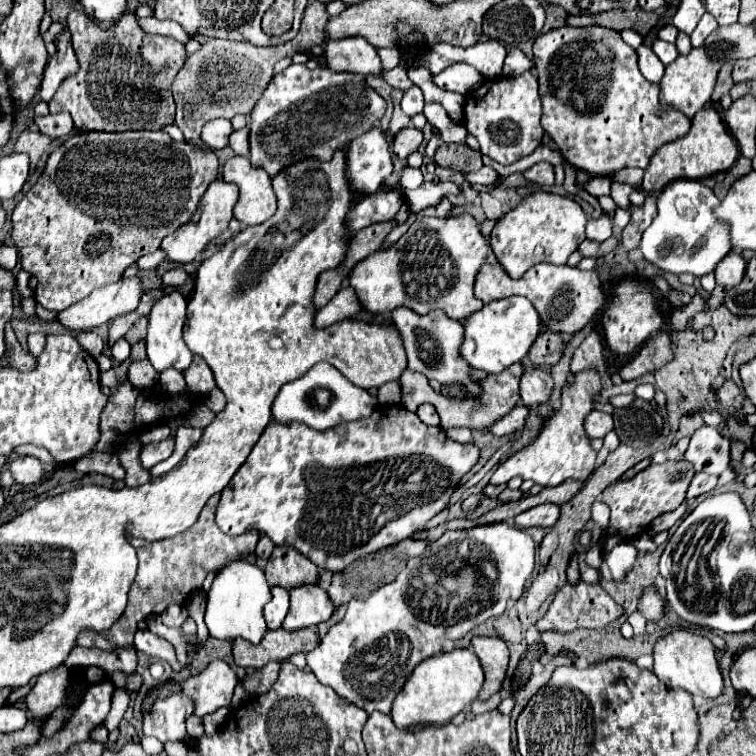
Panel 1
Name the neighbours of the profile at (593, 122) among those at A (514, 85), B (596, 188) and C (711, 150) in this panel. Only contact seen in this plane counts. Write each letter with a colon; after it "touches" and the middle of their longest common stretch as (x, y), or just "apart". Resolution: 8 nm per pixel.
A: touches (541, 103)
B: touches (602, 176)
C: touches (668, 142)

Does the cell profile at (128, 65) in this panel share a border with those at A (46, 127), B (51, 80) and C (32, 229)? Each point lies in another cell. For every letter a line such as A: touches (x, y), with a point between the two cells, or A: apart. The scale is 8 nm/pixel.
A: touches (67, 114)
B: touches (76, 59)
C: touches (117, 131)

